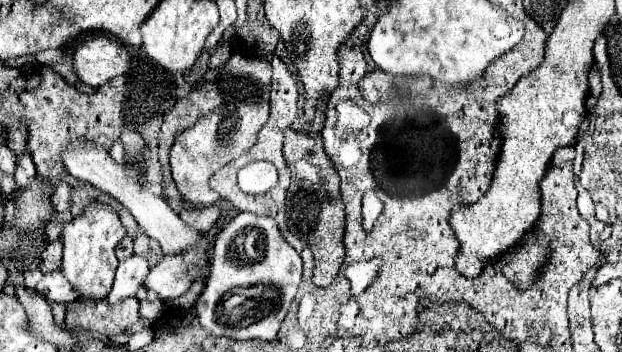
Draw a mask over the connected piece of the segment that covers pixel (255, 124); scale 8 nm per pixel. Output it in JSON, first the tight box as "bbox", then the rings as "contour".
{"bbox":[170,100,268,206],"contour":[[[266,100],[238,102],[238,104],[232,102],[216,108],[212,114],[198,120],[192,128],[180,132],[170,150],[170,168],[172,168],[172,178],[184,200],[200,206],[216,204],[220,196],[210,190],[208,178],[216,170],[226,166],[230,160],[238,158],[240,154],[244,154],[248,148],[256,144],[256,136],[260,128],[266,124],[266,118],[268,118]]]}

